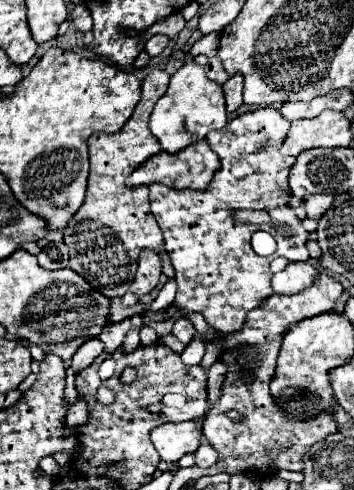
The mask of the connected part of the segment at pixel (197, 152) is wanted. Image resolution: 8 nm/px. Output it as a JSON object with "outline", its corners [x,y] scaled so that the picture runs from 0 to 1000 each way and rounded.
{"outline":[[[565,286],[554,294],[537,294],[531,302],[520,302],[514,310],[503,314],[475,314],[475,310],[452,310],[452,314],[435,314],[424,318],[401,339],[390,339],[356,367],[356,380],[367,384],[384,384],[384,380],[424,380],[424,376],[463,376],[463,380],[480,380],[480,384],[497,384],[497,388],[576,388],[605,351],[616,351],[621,343],[621,322],[593,306],[588,290],[582,286]]]}

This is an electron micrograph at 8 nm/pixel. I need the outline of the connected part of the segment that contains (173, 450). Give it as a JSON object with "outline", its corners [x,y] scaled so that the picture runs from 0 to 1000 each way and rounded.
{"outline":[[[486,861],[429,878],[435,914],[463,943],[503,943],[520,927],[554,922],[565,890],[554,861]]]}

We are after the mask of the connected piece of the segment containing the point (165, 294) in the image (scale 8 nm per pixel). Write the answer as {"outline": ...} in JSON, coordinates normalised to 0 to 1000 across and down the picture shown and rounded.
{"outline":[[[475,571],[475,576],[463,580],[463,588],[446,596],[446,604],[441,604],[441,612],[435,612],[429,620],[404,624],[387,616],[387,641],[398,643],[415,633],[432,633],[435,637],[469,633],[469,629],[492,616],[492,604],[497,604],[497,571]]]}

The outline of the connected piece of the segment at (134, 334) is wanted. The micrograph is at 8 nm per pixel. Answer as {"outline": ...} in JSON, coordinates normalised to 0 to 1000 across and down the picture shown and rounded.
{"outline":[[[373,665],[356,682],[350,698],[342,706],[345,714],[350,714],[353,722],[364,722],[373,714],[384,714],[390,706],[395,706],[395,688],[393,688],[393,671]]]}

